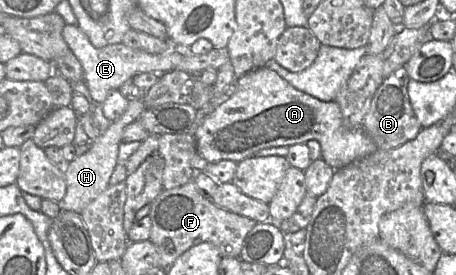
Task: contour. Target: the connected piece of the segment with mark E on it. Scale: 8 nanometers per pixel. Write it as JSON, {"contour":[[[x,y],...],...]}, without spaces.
{"contour":[[[66,24],[63,27],[62,36],[69,49],[81,63],[83,80],[92,99],[97,104],[102,104],[112,90],[119,89],[125,81],[136,74],[145,72],[165,73],[176,70],[184,56],[184,51],[177,52],[174,50],[169,50],[161,54],[151,54],[132,49],[123,43],[96,48],[77,25]]]}

